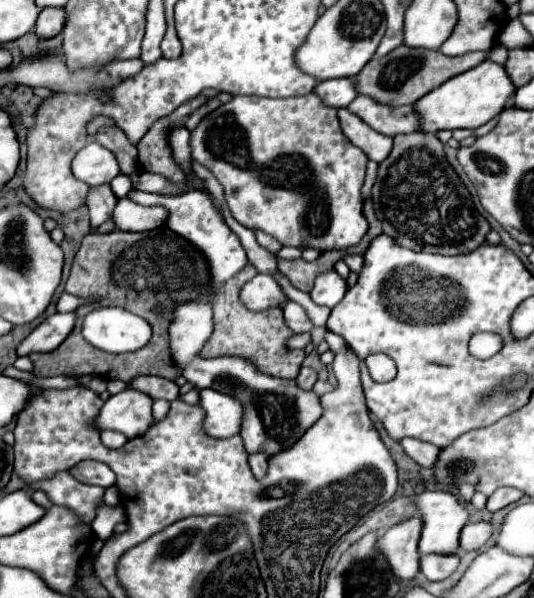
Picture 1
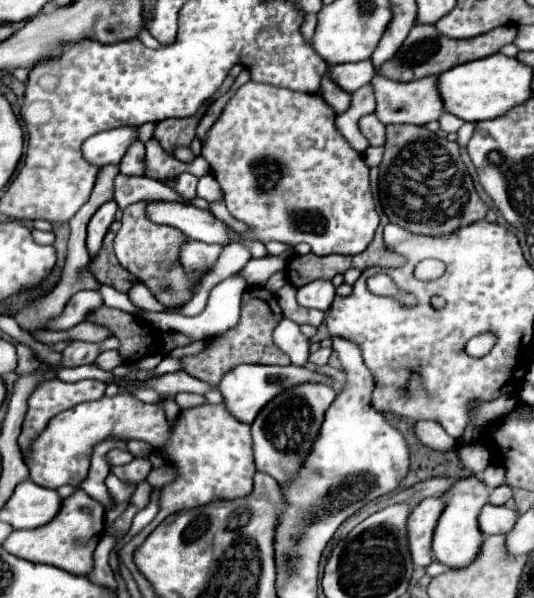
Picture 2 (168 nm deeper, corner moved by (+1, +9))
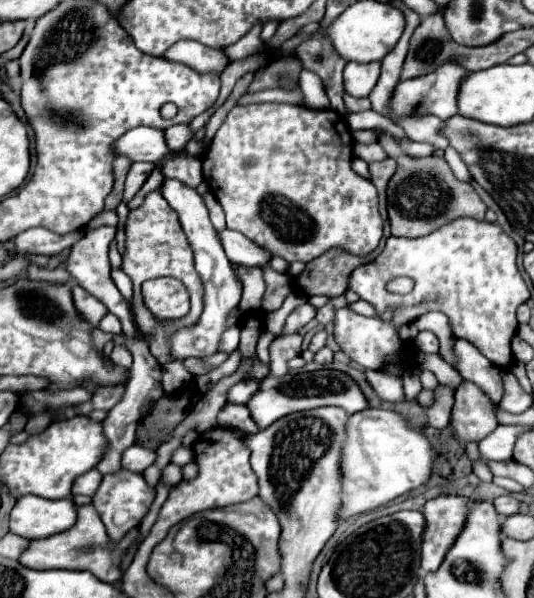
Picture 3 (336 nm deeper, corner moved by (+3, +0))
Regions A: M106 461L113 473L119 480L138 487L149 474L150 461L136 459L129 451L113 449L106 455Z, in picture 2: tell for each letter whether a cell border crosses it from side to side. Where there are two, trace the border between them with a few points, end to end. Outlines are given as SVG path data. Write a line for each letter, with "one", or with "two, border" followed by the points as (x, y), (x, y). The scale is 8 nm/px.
A: two, border (137, 459), (123, 464), (110, 467)

